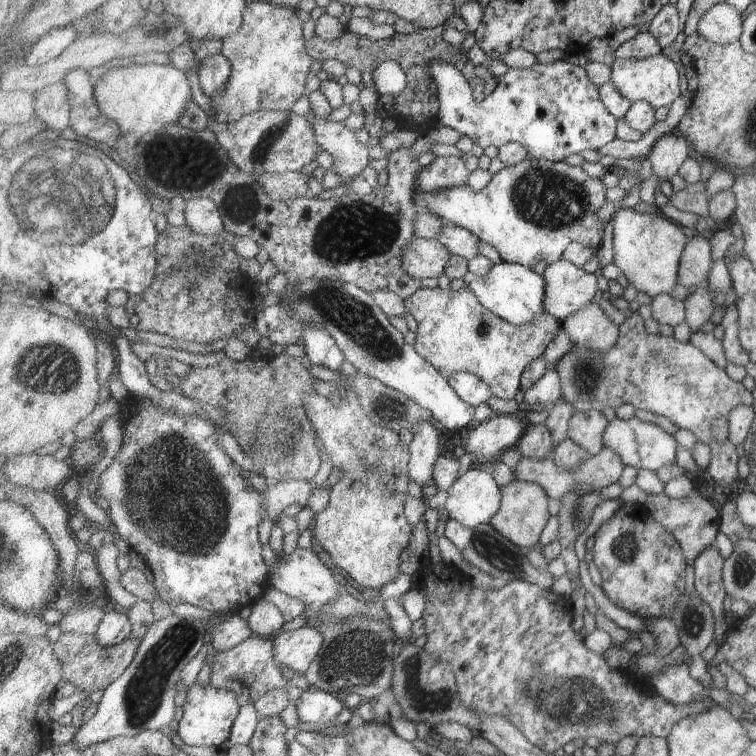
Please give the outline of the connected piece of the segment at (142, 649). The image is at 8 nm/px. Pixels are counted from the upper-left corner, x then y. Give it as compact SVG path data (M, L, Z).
M169 615L157 620L142 639L131 665L105 691L95 717L83 721L69 743L89 747L120 735L135 737L145 730L160 731L175 720L177 692L183 668L199 654L207 641L205 621Z

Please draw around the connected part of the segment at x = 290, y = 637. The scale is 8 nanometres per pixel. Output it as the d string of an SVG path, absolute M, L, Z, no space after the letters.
M308 626L277 634L272 639L278 665L291 668L299 674L305 674L310 668L324 642L321 632Z

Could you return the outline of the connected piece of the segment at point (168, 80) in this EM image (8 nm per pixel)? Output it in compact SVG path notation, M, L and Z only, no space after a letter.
M135 64L125 68L108 66L107 76L95 82L99 107L111 120L115 120L127 140L141 141L147 134L160 132L179 122L189 104L193 90L189 76L172 64Z

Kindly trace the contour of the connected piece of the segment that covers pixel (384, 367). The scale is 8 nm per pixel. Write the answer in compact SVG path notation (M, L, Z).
M313 278L301 279L288 286L288 290L278 297L277 305L286 309L291 317L296 317L304 330L322 324L358 372L404 393L422 408L433 412L435 423L445 433L458 435L477 424L475 407L466 404L448 379L421 356L415 346L405 342L403 334L378 306L376 295L354 283Z

